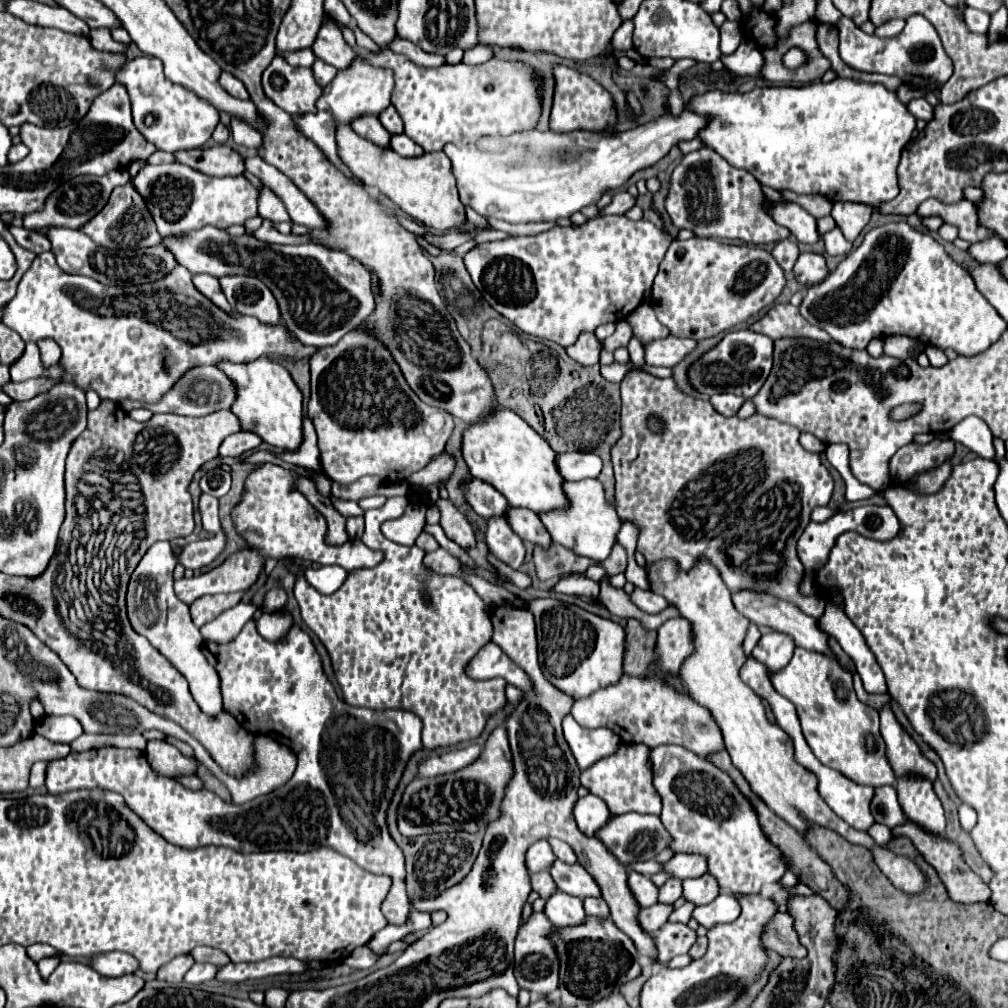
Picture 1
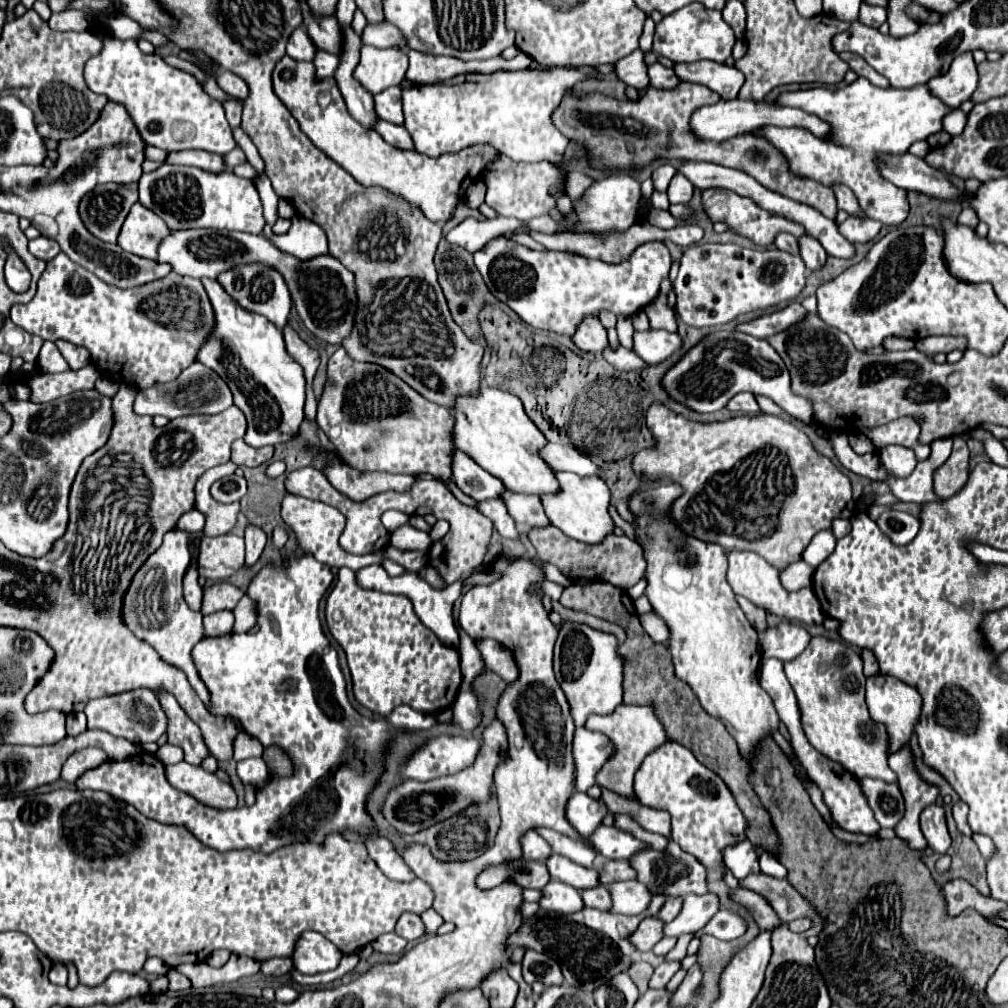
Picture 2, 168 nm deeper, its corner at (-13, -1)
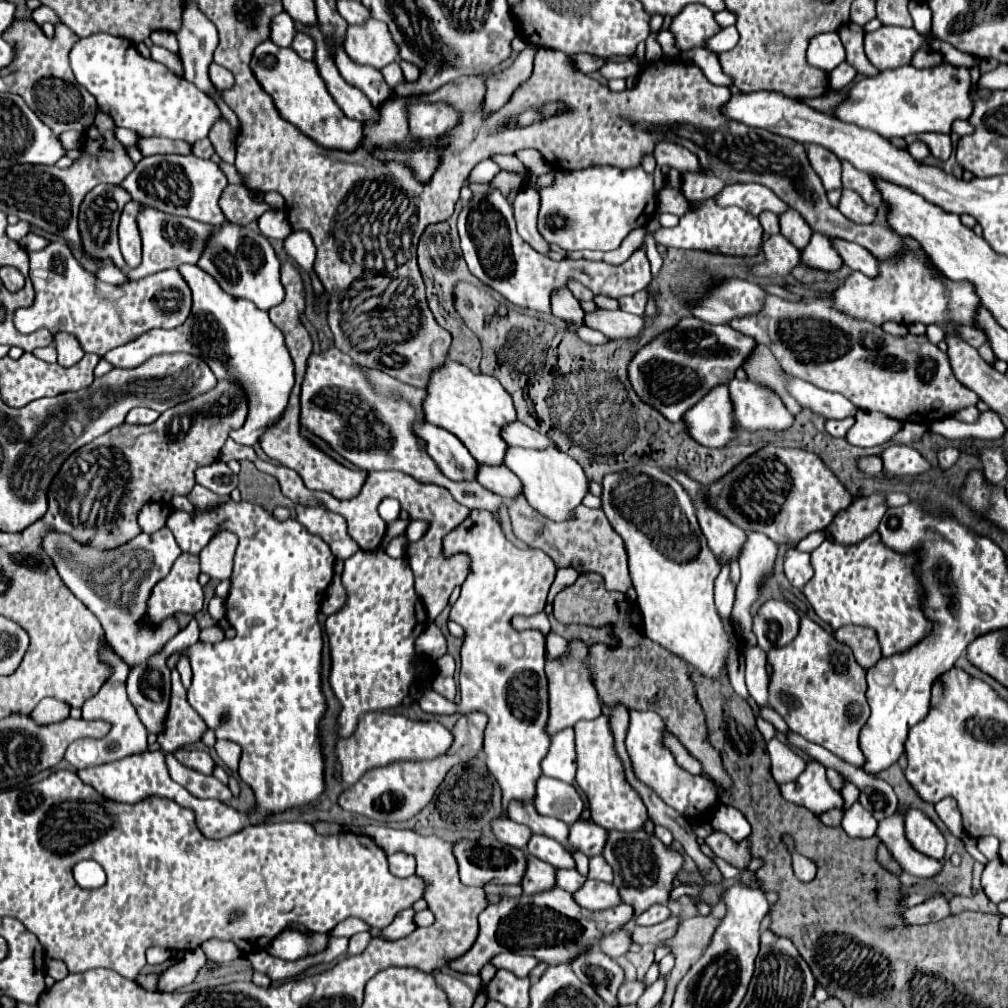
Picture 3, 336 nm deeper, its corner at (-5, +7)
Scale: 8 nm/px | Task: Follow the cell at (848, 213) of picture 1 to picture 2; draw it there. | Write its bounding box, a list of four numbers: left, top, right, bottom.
[835,187,863,217]

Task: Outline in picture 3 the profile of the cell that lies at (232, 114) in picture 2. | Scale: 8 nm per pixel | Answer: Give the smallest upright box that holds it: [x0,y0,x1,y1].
[175,5,223,99]

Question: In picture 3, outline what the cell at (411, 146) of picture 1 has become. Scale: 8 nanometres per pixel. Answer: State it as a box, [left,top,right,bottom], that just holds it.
[295,23,379,123]

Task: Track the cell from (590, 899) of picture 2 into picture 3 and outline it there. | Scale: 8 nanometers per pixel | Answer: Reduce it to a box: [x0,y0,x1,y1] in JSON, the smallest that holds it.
[557,869,585,893]

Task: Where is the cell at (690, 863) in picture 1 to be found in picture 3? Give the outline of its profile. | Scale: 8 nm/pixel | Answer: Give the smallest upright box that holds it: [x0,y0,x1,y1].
[603,831,683,917]

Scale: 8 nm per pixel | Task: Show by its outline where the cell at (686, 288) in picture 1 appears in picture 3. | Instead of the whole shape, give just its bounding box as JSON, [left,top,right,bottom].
[747,235,801,279]

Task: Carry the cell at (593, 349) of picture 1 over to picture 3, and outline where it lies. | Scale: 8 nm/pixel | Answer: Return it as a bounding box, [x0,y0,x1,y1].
[551,289,585,325]

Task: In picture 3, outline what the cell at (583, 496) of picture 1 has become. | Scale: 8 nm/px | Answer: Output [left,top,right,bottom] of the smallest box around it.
[505,447,589,521]

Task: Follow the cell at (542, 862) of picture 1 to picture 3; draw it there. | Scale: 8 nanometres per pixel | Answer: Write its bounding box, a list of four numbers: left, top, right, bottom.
[493,819,531,849]

